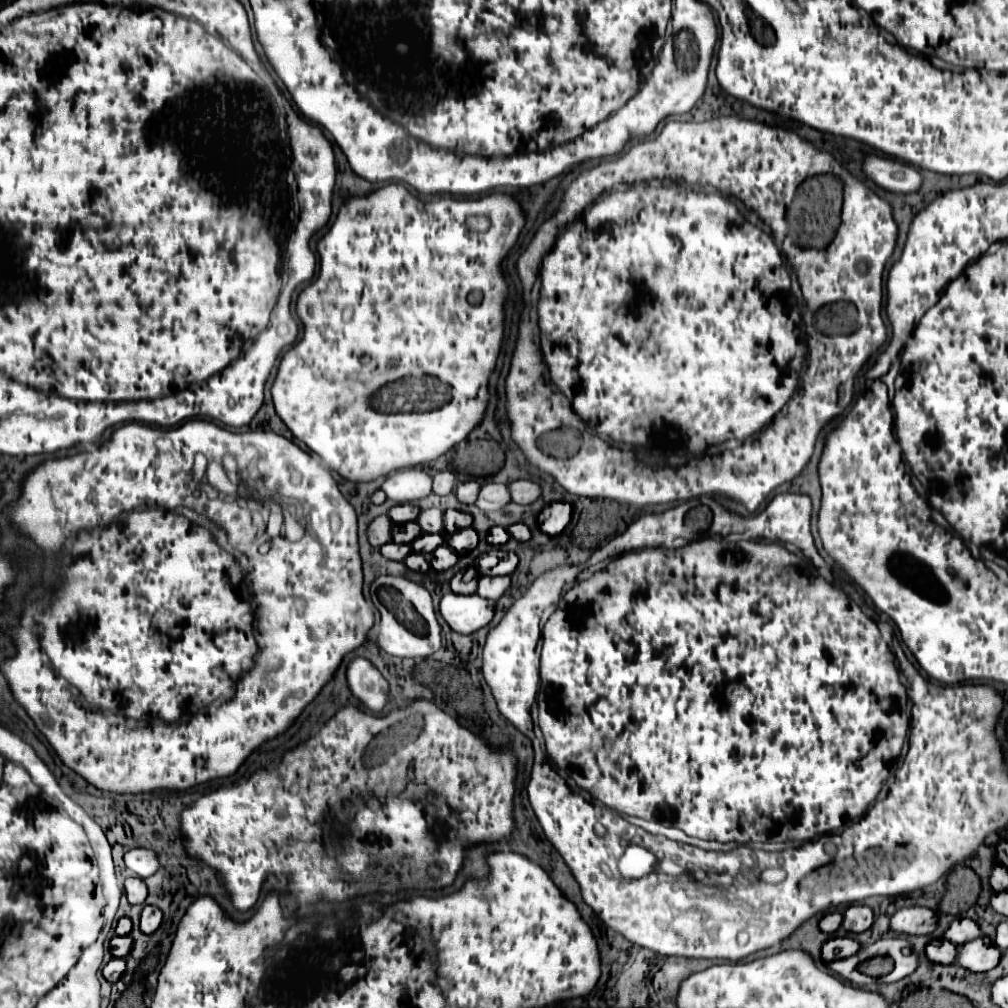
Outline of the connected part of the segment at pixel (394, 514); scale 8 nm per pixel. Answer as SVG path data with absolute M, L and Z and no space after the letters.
M397 505L389 511L389 517L395 523L409 523L409 521L417 521L419 513L421 513L421 509L415 505Z

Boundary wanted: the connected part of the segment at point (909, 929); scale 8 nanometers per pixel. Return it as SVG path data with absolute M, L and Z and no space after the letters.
M903 907L891 917L891 929L905 935L929 935L937 927L937 915L927 907Z

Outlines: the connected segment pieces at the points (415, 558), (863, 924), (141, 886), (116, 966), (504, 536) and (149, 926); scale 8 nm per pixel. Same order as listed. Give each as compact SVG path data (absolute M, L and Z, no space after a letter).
M411 553L411 555L405 559L405 565L407 565L411 571L419 571L419 573L427 573L427 571L431 569L429 561L427 561L423 555L419 555L419 553Z
M851 905L843 913L843 929L851 933L863 933L873 925L873 909L867 905Z
M139 877L125 879L125 895L127 895L127 899L129 899L131 905L143 903L145 897L147 897L147 885L145 885L145 881L139 879Z
M111 959L107 965L105 965L105 969L103 969L103 977L107 979L107 981L111 981L111 983L115 983L115 981L119 981L119 977L123 975L123 971L125 971L125 959Z
M497 527L497 529L491 529L491 531L487 533L487 543L491 543L491 545L503 545L503 543L507 543L509 539L511 539L511 535L507 533L505 527Z
M147 905L141 913L141 931L143 933L153 933L161 925L161 909Z

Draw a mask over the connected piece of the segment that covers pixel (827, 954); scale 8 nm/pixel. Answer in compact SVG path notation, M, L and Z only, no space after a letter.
M835 937L835 939L829 939L827 943L823 943L821 957L823 957L823 961L831 963L831 961L837 961L837 959L847 959L847 957L859 953L859 949L861 949L861 943L857 939Z

